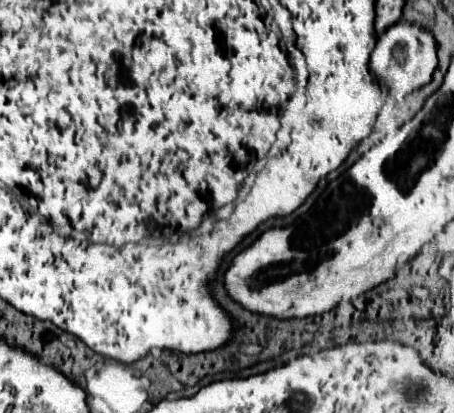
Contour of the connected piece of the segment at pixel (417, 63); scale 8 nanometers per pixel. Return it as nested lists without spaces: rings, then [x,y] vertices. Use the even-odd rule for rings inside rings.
[[[400,19],[398,23],[390,25],[382,33],[382,39],[376,43],[376,49],[372,51],[372,57],[370,57],[370,71],[388,87],[392,99],[404,97],[404,95],[420,89],[422,85],[430,83],[432,73],[438,65],[436,49],[438,49],[438,45],[436,45],[432,31],[428,31],[416,23],[408,23],[408,21]],[[390,67],[402,69],[402,73],[390,73]]]

